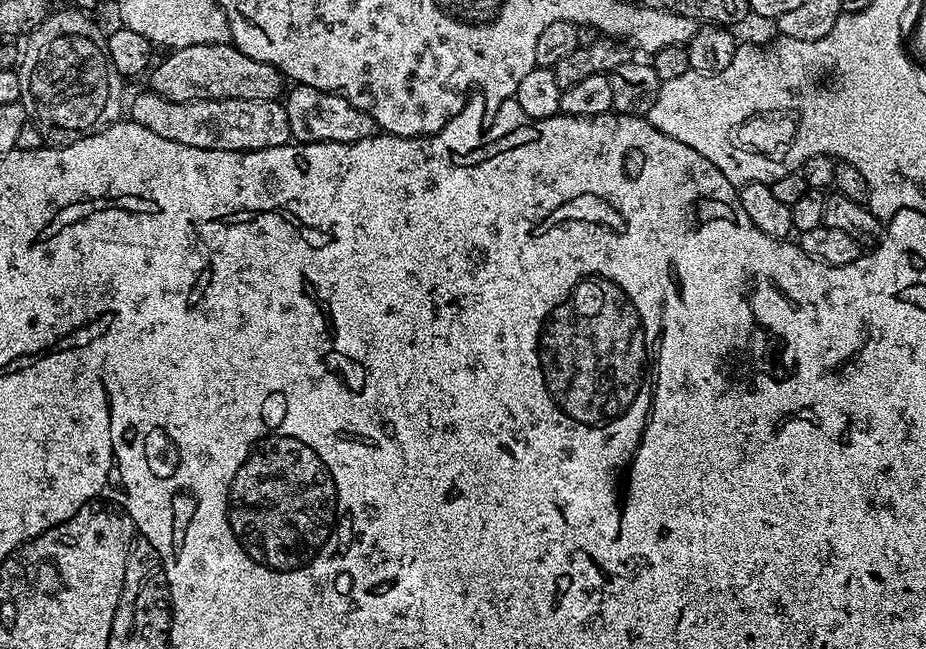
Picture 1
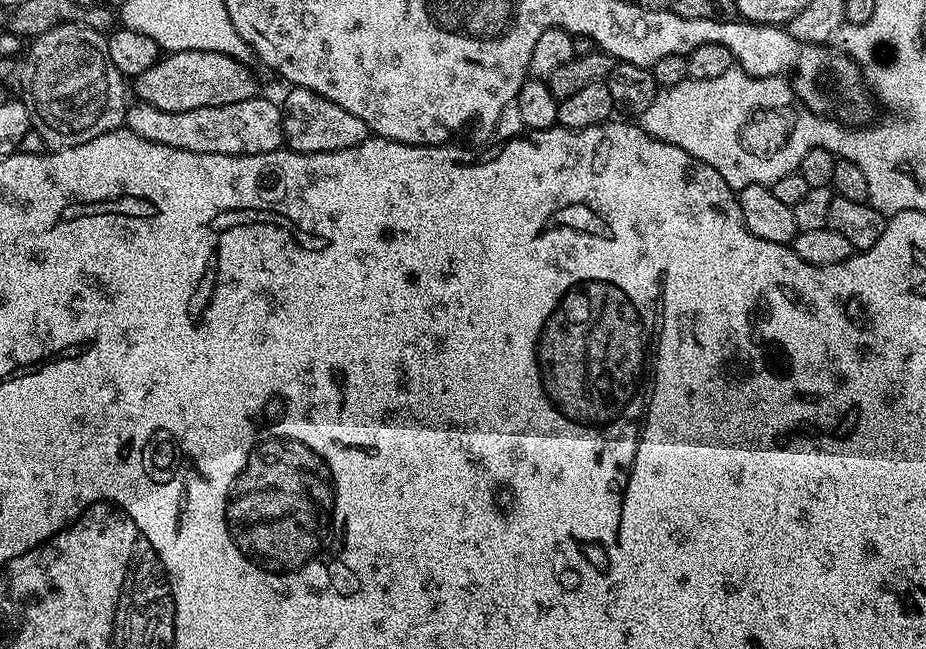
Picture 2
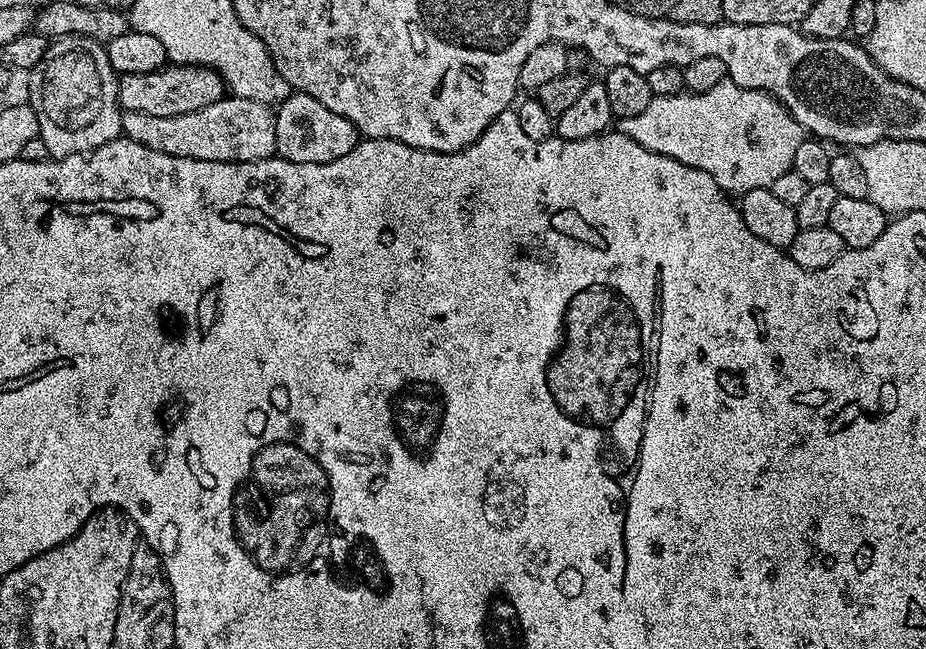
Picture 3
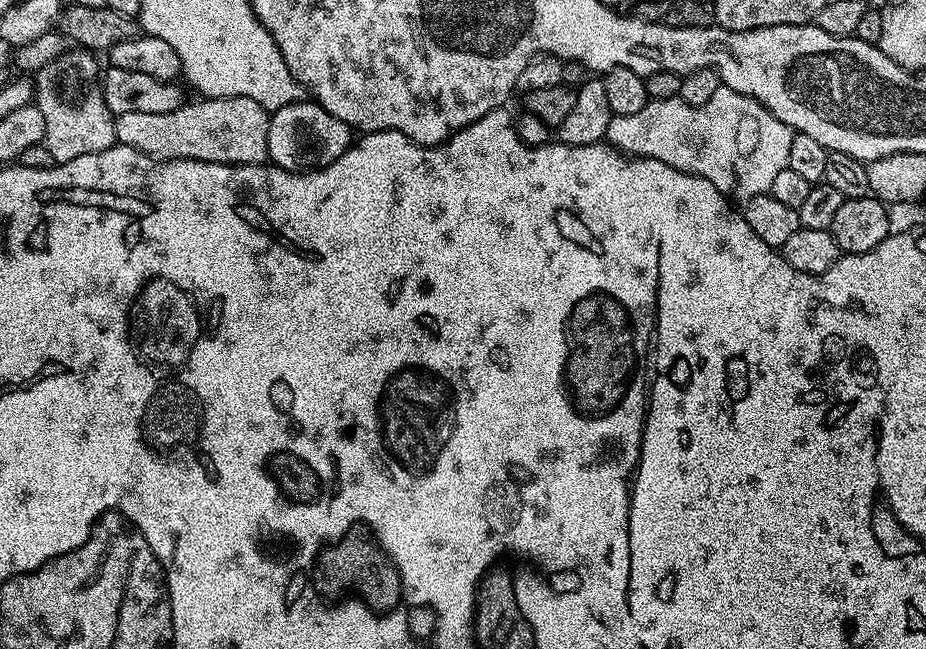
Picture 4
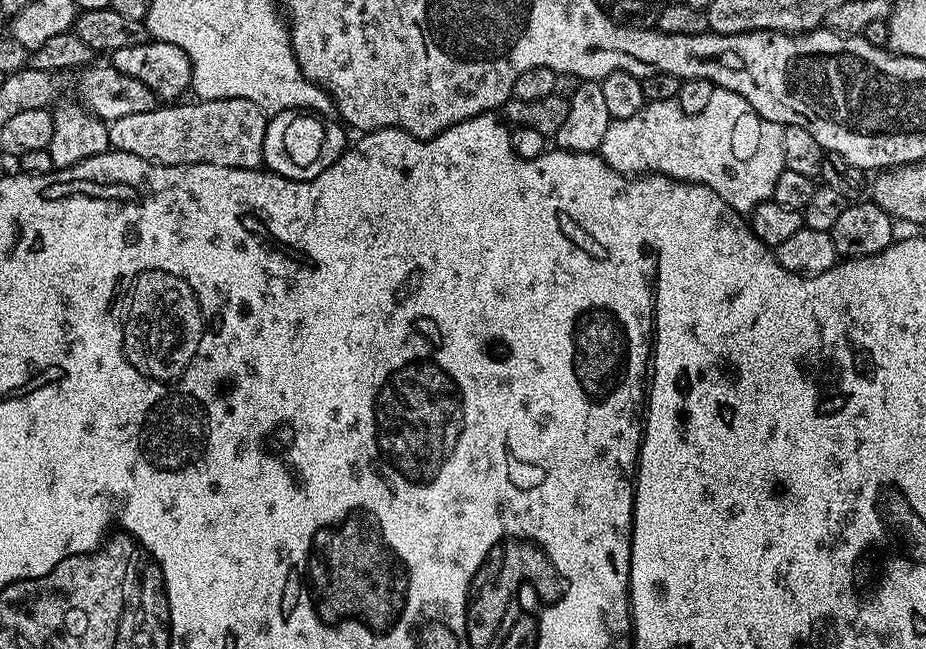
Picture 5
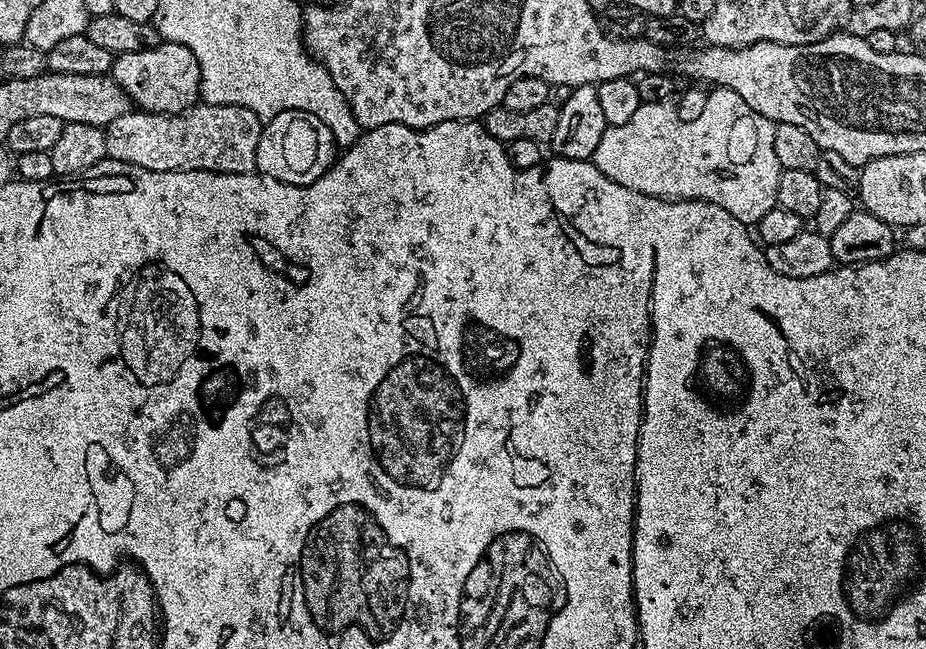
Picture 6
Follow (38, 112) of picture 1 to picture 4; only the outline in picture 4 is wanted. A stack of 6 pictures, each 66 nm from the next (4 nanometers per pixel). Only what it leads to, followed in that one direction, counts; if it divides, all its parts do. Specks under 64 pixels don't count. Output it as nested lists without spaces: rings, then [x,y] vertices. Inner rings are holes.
[[[72,46],[57,60],[50,62],[50,66],[42,66],[42,70],[34,74],[34,103],[38,110],[42,110],[42,118],[46,118],[43,144],[46,150],[50,150],[50,158],[57,164],[82,158],[82,154],[98,154],[116,143],[116,122],[110,106],[106,106],[102,87],[102,64],[96,60],[99,60],[97,53]]]

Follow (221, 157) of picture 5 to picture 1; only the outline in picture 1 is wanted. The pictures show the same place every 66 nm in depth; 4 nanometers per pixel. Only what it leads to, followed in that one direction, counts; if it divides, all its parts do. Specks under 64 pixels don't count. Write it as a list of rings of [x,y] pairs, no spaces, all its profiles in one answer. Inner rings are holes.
[[[145,90],[132,100],[130,118],[138,122],[138,126],[146,126],[146,130],[154,130],[154,134],[162,138],[170,138],[170,142],[182,142],[182,146],[198,146],[206,150],[234,150],[235,152],[253,152],[266,150],[274,146],[282,146],[292,140],[290,118],[286,118],[286,110],[279,99],[274,100],[195,100],[194,102],[170,102],[159,96],[157,92]]]

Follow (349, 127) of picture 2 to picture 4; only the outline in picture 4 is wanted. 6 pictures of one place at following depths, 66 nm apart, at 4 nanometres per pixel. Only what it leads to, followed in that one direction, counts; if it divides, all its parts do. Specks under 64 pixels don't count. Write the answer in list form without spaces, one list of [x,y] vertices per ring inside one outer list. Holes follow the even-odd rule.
[[[297,102],[271,113],[268,160],[291,172],[315,170],[334,162],[353,143],[354,132],[346,122],[334,118],[321,104]]]

